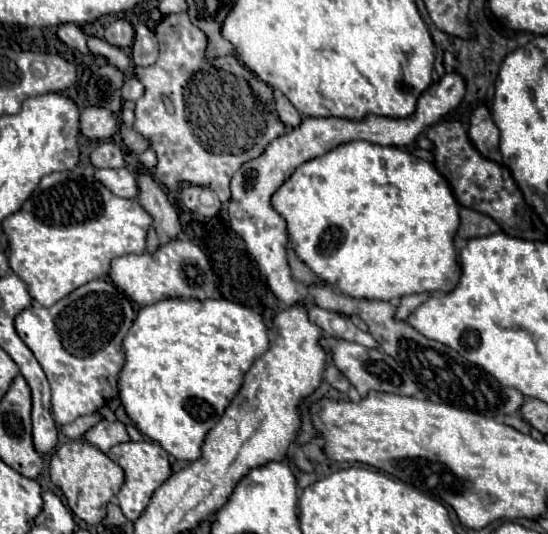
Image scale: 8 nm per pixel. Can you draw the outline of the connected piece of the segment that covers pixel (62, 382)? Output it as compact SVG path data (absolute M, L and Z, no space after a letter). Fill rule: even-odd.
M92 280L50 308L32 304L30 308L26 308L24 312L20 312L16 316L18 336L34 352L36 360L40 362L40 366L50 382L52 416L58 426L72 424L78 416L94 414L102 406L106 406L108 400L118 396L118 378L116 376L126 362L124 350L122 350L122 340L126 338L128 330L132 328L134 318L136 318L136 312L132 308L132 302L126 298L126 294L122 290L118 290L112 282L106 282L106 280Z

